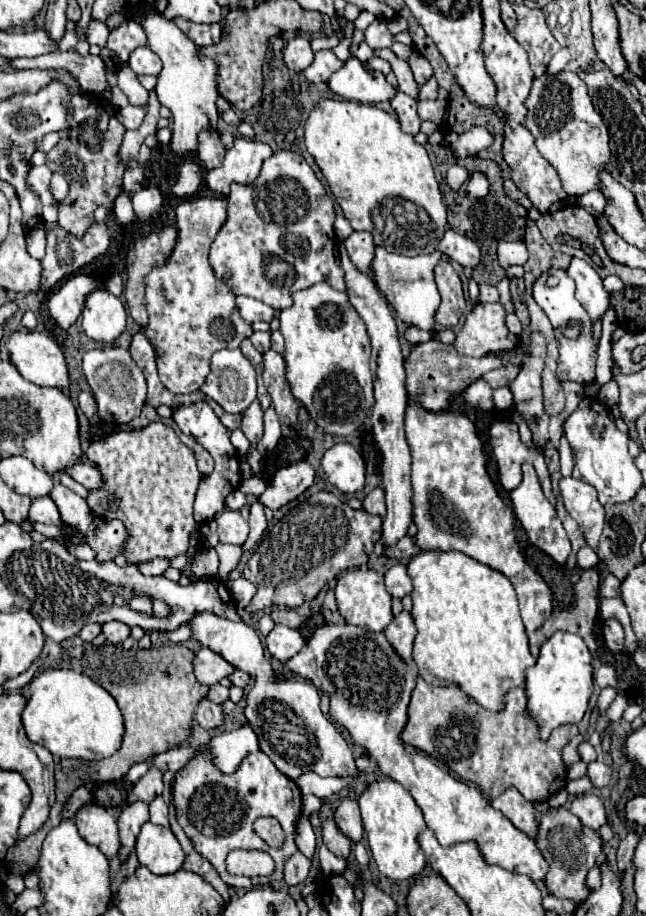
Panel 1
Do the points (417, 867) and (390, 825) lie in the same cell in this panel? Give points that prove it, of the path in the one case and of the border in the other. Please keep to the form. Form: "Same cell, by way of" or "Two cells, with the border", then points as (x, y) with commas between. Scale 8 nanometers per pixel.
Same cell, by way of (413, 867)

